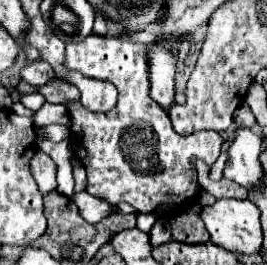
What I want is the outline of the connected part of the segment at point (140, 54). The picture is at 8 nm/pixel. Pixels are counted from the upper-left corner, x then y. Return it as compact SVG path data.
M88 36L80 44L66 44L66 68L82 72L84 76L108 80L118 90L118 102L116 108L110 112L90 112L86 108L78 108L78 102L70 106L70 130L78 134L76 144L82 150L78 160L84 164L88 174L88 188L86 192L104 198L110 204L128 202L138 212L150 214L150 212L164 212L162 216L174 216L172 212L178 212L192 202L196 202L200 184L196 176L196 168L192 166L192 160L204 160L208 166L216 162L220 156L220 146L224 138L218 132L196 132L192 136L180 136L172 130L170 118L162 106L152 102L148 94L148 56L146 48L150 46L138 46L138 44L124 44L124 40L116 38L98 38Z

